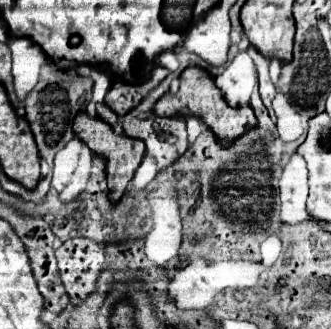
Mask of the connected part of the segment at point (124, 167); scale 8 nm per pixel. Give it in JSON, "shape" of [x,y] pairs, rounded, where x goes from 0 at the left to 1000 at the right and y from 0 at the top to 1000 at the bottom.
{"shape":[[[248,337],[248,343],[236,343],[236,350],[224,356],[218,392],[224,392],[224,404],[230,404],[284,465],[320,477],[320,489],[326,489],[320,526],[326,526],[332,611],[356,611],[356,605],[375,593],[393,544],[405,538],[411,508],[423,502],[423,489],[429,489],[429,477],[435,477],[435,459],[441,459],[435,429],[429,429],[429,422],[381,416],[381,404],[363,404],[363,410],[344,404],[344,392],[338,392],[320,368],[308,368],[302,356],[272,356],[260,337]]]}

